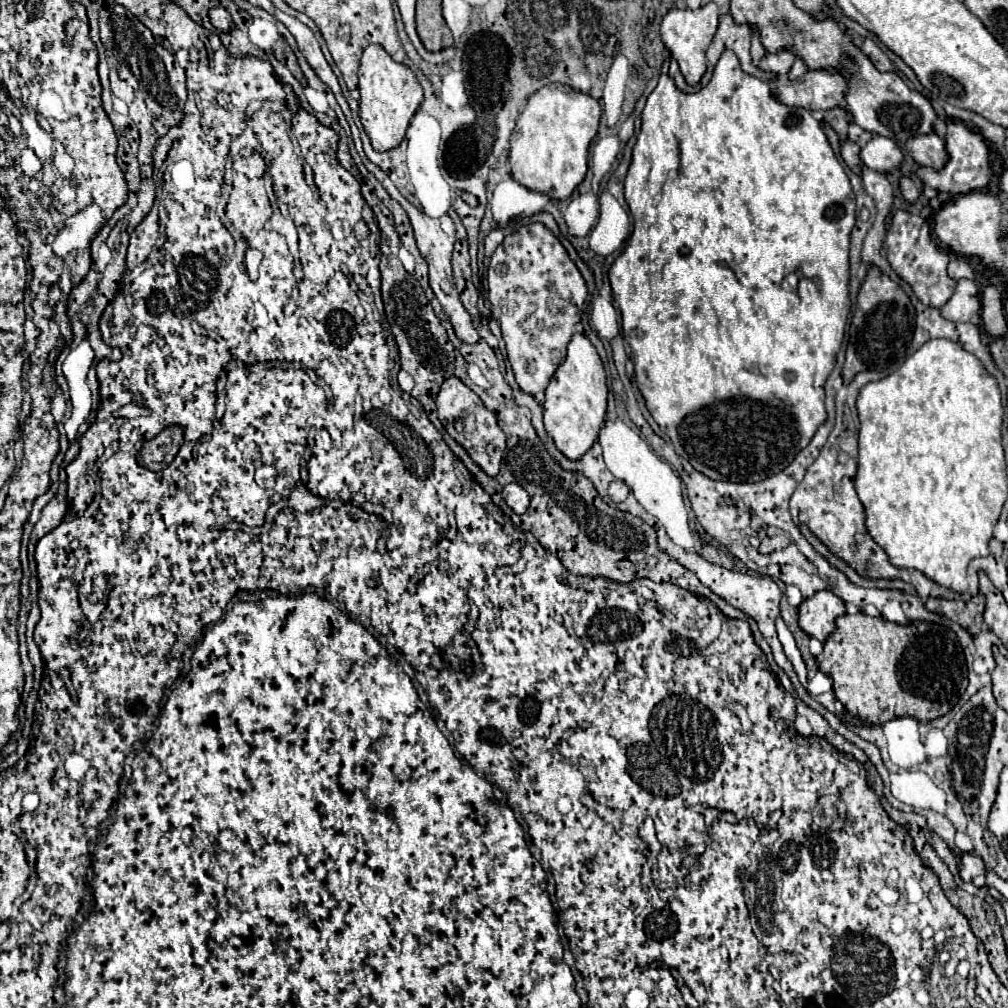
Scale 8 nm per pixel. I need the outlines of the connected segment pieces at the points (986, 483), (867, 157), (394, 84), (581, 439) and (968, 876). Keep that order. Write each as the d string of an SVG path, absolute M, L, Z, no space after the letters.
M933 339L927 341L919 351L915 351L897 371L887 375L881 381L867 383L857 397L857 411L859 411L859 459L857 459L857 475L855 475L855 491L865 507L865 527L867 533L887 551L887 557L891 565L899 569L917 569L923 571L929 579L935 579L935 583L955 591L965 593L967 591L967 565L971 559L989 555L989 541L993 537L993 525L999 519L999 513L1003 509L1003 503L1007 499L1007 469L1005 469L1005 457L1001 447L1001 423L1003 423L1003 403L1001 403L1001 391L997 387L995 377L987 375L979 359L975 359L971 353L967 353L959 343L953 343L949 339Z
M873 135L871 141L861 149L859 157L861 157L863 165L867 165L869 169L879 171L879 173L893 171L903 161L903 153L897 147L897 143L883 135Z
M369 45L363 51L359 65L359 93L359 117L371 145L375 151L395 149L403 141L415 111L423 103L423 91L415 75L403 63L395 63L383 47Z
M575 335L567 347L567 359L551 377L545 389L545 431L555 441L555 447L571 461L581 459L597 441L605 423L607 383L603 363L585 335Z
M963 853L959 861L959 873L963 881L973 881L977 875L985 873L985 863L975 853Z

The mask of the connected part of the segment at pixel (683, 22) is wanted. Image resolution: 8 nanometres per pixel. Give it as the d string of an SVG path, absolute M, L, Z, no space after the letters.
M707 3L695 11L691 9L671 9L661 23L661 39L665 47L671 51L673 59L679 63L683 77L687 79L689 85L697 85L705 73L705 51L711 45L715 31L717 31L717 19L719 19L719 9L715 3Z

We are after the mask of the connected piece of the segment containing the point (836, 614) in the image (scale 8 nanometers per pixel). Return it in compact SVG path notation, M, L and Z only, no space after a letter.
M819 591L799 605L799 627L821 643L837 629L837 619L845 615L843 601L831 591Z

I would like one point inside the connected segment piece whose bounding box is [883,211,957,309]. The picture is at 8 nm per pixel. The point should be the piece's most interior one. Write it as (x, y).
(908, 247)

